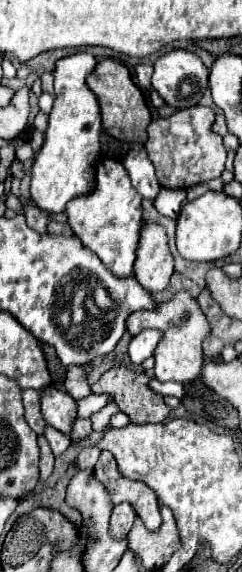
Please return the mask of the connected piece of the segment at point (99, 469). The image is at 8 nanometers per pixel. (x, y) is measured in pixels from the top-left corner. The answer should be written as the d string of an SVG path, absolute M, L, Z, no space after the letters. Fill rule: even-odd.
M102 451L100 459L94 467L94 475L110 493L112 505L128 501L136 509L136 513L144 521L144 525L148 525L146 529L150 529L150 531L160 529L160 525L162 525L160 503L158 503L154 491L144 483L138 483L138 481L124 477L118 471L118 465L116 465L112 453Z

